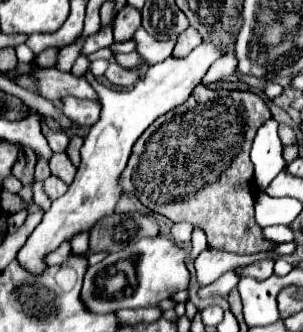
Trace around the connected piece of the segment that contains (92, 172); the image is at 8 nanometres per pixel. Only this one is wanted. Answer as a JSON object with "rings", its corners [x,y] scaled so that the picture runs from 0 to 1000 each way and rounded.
{"rings":[[[663,130],[644,154],[630,154],[611,178],[578,178],[551,172],[531,190],[512,190],[485,202],[479,226],[419,274],[373,274],[340,256],[327,256],[290,208],[281,220],[284,238],[314,262],[333,298],[333,346],[314,377],[300,377],[281,431],[267,443],[267,497],[254,509],[248,545],[228,557],[221,581],[188,593],[168,623],[142,642],[135,672],[116,684],[76,750],[63,756],[56,780],[63,792],[129,828],[149,816],[149,786],[142,774],[188,750],[208,726],[228,726],[248,702],[274,690],[300,690],[327,660],[373,648],[380,611],[399,593],[399,563],[393,563],[393,527],[419,497],[426,461],[439,431],[459,419],[459,407],[531,346],[551,334],[578,328],[584,316],[611,310],[624,298],[630,274],[657,256],[663,232],[683,220],[703,184],[729,172],[729,154],[690,130]]]}

